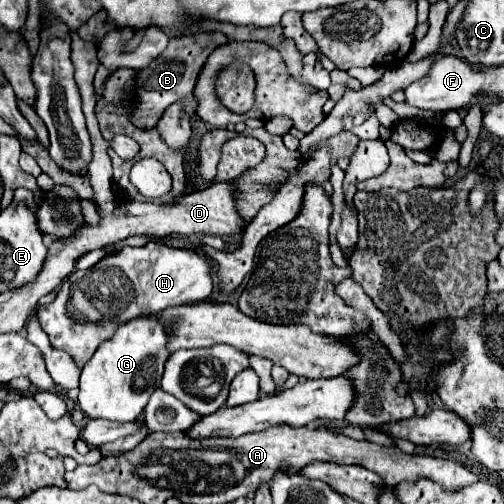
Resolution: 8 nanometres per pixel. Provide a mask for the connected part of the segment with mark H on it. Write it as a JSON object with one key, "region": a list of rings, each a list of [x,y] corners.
{"region":[[[148,241],[144,247],[124,247],[122,251],[106,255],[90,271],[74,271],[68,275],[56,299],[38,309],[38,321],[52,345],[68,351],[72,359],[76,359],[76,365],[84,367],[96,347],[104,339],[110,339],[120,325],[138,317],[158,315],[164,307],[204,301],[210,293],[212,277],[204,257],[188,249]]]}

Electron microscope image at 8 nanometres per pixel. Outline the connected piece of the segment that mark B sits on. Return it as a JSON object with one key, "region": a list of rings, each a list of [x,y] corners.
{"region":[[[222,33],[172,39],[172,43],[168,45],[168,51],[164,51],[164,55],[160,55],[160,59],[152,61],[148,65],[148,69],[138,71],[138,79],[136,79],[138,81],[138,109],[132,113],[132,121],[144,129],[154,127],[158,123],[160,115],[166,111],[166,107],[176,101],[184,101],[184,109],[192,117],[196,111],[196,101],[192,95],[196,77],[198,77],[200,69],[204,67],[206,57],[218,45],[224,45],[224,43],[228,43],[228,39]]]}

